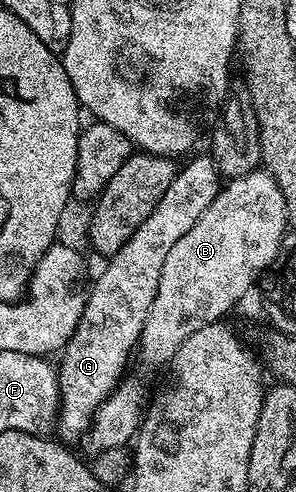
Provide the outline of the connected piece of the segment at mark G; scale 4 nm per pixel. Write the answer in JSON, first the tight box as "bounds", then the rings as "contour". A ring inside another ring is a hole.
{"bounds":[57,156,221,443],"contour":[[[210,156],[195,158],[188,166],[180,165],[175,178],[165,188],[165,196],[153,208],[153,212],[129,236],[129,240],[115,254],[106,259],[107,267],[86,295],[84,312],[71,339],[61,351],[63,359],[57,362],[59,376],[58,437],[64,443],[75,441],[86,435],[93,416],[103,401],[123,381],[127,361],[132,361],[133,351],[139,345],[139,337],[145,328],[149,308],[153,308],[153,296],[157,296],[157,284],[161,280],[161,267],[169,251],[193,224],[197,216],[213,204],[221,189],[221,175]]]}

